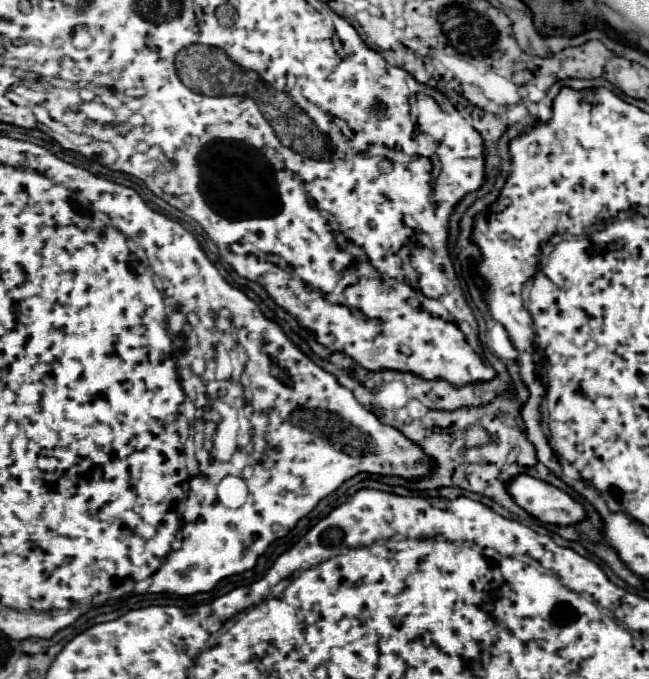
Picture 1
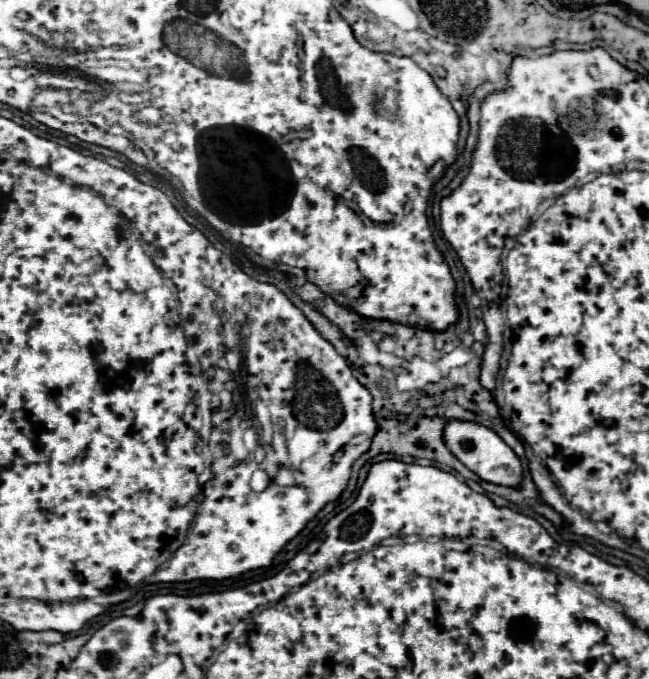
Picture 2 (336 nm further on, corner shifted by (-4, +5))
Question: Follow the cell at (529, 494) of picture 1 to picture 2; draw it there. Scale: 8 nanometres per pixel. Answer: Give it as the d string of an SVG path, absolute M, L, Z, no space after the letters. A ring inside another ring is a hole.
M451 421L447 423L445 429L445 441L447 447L455 453L455 457L469 467L473 473L477 473L483 481L487 483L495 483L495 485L503 485L503 487L519 487L523 481L523 465L519 461L519 457L513 453L513 449L509 445L503 443L503 439L477 423L463 423L463 421Z

